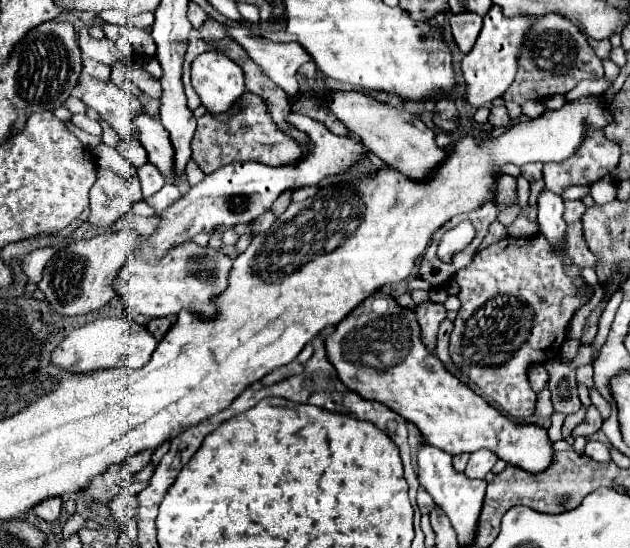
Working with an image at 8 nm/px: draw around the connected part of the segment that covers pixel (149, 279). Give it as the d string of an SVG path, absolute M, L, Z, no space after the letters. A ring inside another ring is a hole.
M189 241L183 247L171 249L161 265L147 265L143 259L135 259L123 265L115 279L115 291L127 307L145 317L171 317L181 309L197 313L203 319L215 317L215 297L227 289L227 277L231 273L233 259L227 257L221 249L199 247Z

